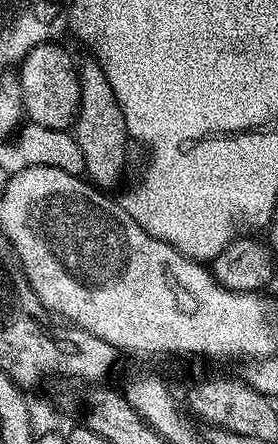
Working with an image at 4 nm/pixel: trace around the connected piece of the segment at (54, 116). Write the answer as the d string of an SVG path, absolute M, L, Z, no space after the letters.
M47 41L38 47L33 47L26 58L21 60L20 74L22 76L22 88L24 89L25 118L36 125L44 125L48 129L57 131L70 131L75 119L78 118L78 106L80 105L80 85L78 84L78 68L76 59L73 59L62 47L57 47L57 42Z

